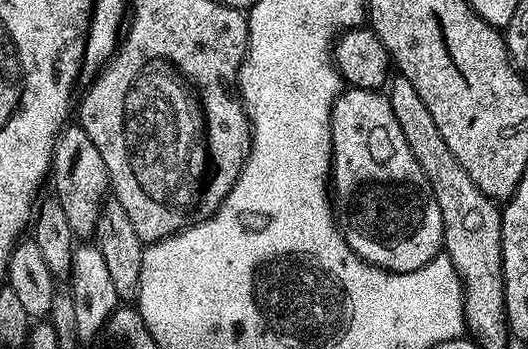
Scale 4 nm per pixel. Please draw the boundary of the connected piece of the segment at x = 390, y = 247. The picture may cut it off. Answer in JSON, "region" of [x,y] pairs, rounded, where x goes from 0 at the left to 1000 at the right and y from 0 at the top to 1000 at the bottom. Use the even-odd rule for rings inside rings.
{"region":[[[665,249],[642,269],[627,321],[627,430],[631,436],[631,507],[636,521],[642,516],[638,576],[640,585],[644,576],[646,585],[665,596],[669,630],[680,633],[688,622],[686,553],[718,553],[725,530],[748,542],[748,556],[741,564],[741,587],[725,587],[718,599],[727,633],[714,636],[710,656],[663,670],[665,705],[672,711],[672,728],[678,736],[750,782],[765,782],[786,777],[790,765],[801,765],[822,736],[833,734],[837,713],[831,711],[837,708],[839,688],[843,688],[835,593],[828,593],[828,570],[820,559],[816,527],[797,490],[782,433],[775,433],[775,410],[767,410],[759,352],[752,352],[752,330],[744,324],[739,287],[723,264]]]}

